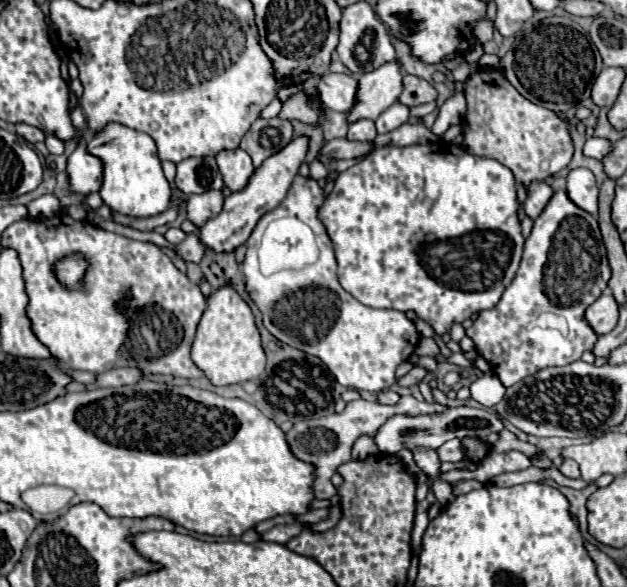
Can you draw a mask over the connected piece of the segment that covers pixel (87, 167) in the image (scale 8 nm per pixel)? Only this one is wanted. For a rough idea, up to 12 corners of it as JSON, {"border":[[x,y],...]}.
{"border":[[88,135],[68,157],[74,193],[100,189],[104,167],[88,155]]}

